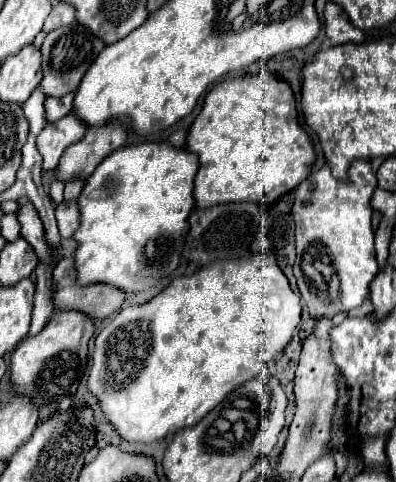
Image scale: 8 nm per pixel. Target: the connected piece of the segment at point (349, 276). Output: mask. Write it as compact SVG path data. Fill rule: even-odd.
M355 160L347 172L347 180L337 180L331 174L331 168L325 164L321 170L311 172L309 178L295 188L293 200L293 220L295 220L295 242L297 242L297 260L293 272L297 278L299 292L303 302L309 308L309 314L319 318L333 318L339 312L347 312L363 304L371 294L371 282L377 276L377 260L373 246L373 226L371 226L371 196L377 188L377 178L371 170L369 160Z

